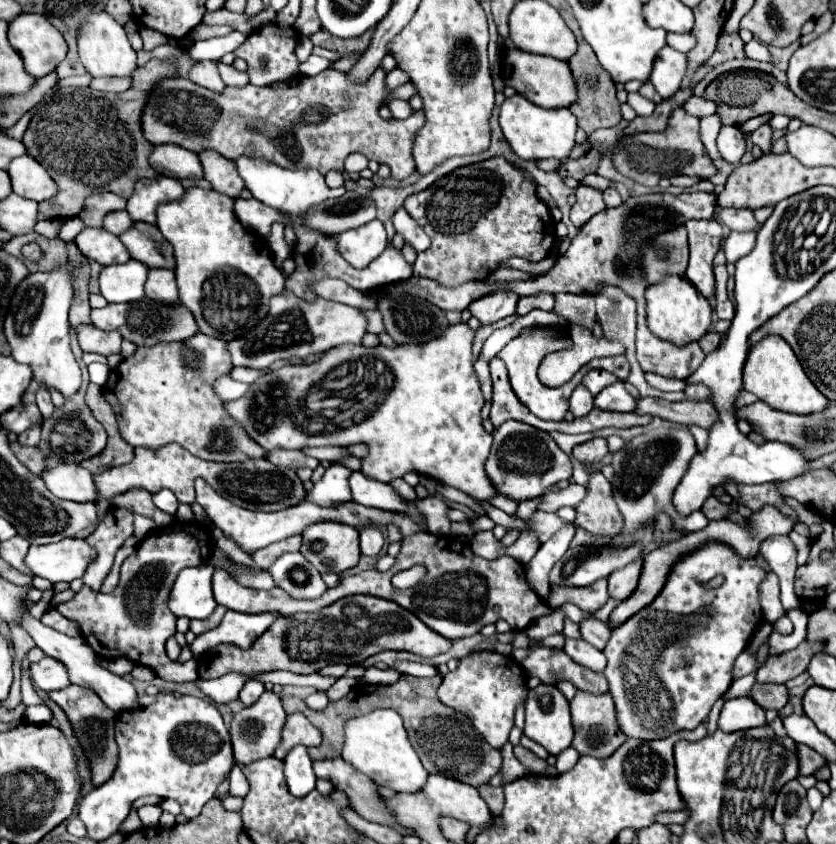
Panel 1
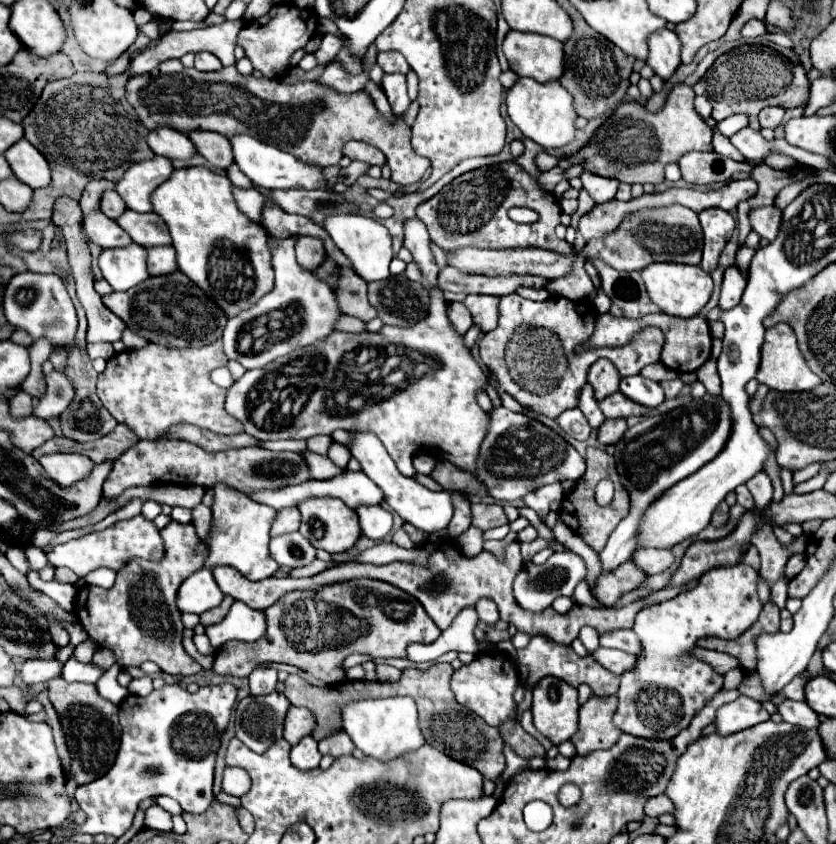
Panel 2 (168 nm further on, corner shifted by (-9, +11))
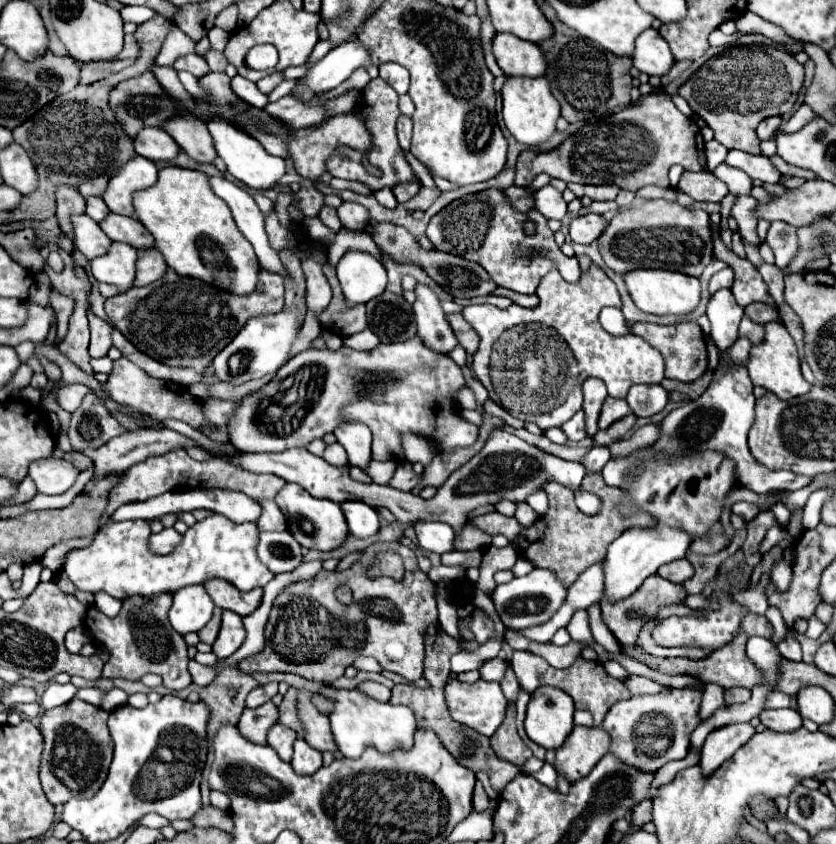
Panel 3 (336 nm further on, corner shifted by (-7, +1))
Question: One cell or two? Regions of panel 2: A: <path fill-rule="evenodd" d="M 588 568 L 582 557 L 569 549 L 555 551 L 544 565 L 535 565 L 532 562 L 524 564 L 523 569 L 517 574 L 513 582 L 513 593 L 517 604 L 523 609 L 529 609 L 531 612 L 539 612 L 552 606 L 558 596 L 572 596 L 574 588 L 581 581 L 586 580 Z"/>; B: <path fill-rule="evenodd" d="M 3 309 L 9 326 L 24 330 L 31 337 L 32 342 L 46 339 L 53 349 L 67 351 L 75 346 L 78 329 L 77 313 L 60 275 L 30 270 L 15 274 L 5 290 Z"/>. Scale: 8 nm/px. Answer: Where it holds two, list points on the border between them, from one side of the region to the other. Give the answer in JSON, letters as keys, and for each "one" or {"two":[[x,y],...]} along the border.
{"A":"one","B":"one"}

